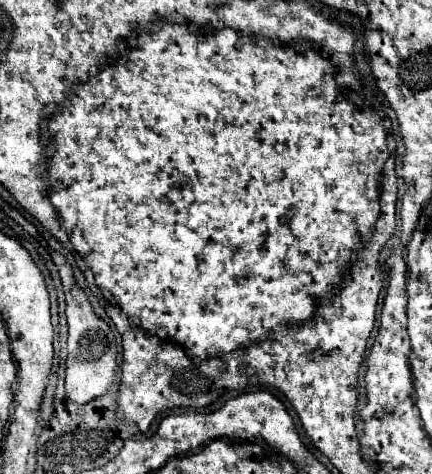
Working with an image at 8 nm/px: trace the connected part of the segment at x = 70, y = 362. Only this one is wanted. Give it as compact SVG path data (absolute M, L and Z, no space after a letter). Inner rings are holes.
M49 249L53 263L59 269L63 291L65 291L65 315L67 315L67 325L69 325L69 337L67 337L67 369L65 369L65 391L67 397L73 403L89 403L91 399L103 395L109 391L115 375L115 359L117 359L117 345L115 337L105 321L101 321L93 309L91 303L87 301L87 295L77 287L73 279L73 271L65 257L53 249Z

